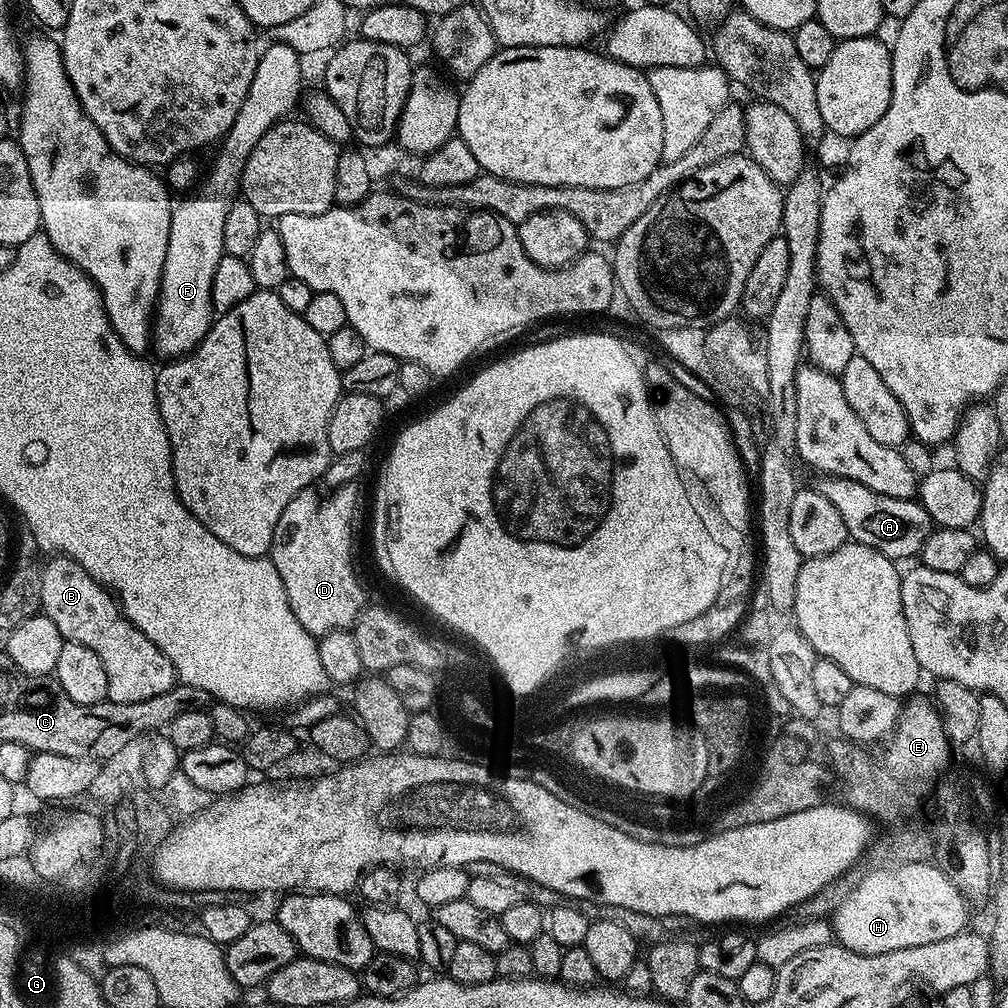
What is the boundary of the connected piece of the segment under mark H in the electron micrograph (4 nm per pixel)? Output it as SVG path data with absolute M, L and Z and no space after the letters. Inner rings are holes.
M935 863L904 865L898 869L869 871L865 875L830 917L835 939L844 948L858 954L890 954L890 950L906 950L910 946L927 946L929 942L942 942L942 938L954 938L954 934L969 927L968 897L961 894L948 873Z

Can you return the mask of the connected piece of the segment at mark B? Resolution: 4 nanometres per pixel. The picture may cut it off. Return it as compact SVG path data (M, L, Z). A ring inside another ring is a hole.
M59 554L53 555L52 560L42 567L42 602L40 603L43 615L58 626L65 641L73 640L82 646L90 646L94 654L98 654L103 668L106 670L106 686L108 687L108 700L114 704L133 704L146 702L146 698L158 698L158 694L166 694L176 685L176 671L142 634L121 613L119 603L115 596L104 585L98 583L76 560Z

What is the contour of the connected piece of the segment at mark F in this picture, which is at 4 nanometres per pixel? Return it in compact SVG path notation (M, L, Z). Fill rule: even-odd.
M277 42L270 43L271 45L267 49L266 47L261 51L260 61L258 62L258 70L254 70L254 82L250 82L250 90L246 94L246 98L244 99L243 106L238 110L238 118L234 122L234 126L230 129L230 131L225 134L222 143L219 145L220 153L216 156L216 161L212 164L212 173L207 176L203 181L204 184L204 192L197 191L195 194L197 196L189 195L187 198L189 200L184 200L175 205L172 209L172 221L170 222L170 242L166 246L166 262L162 266L162 278L160 279L160 298L156 302L156 306L154 309L154 323L152 325L152 338L150 341L151 347L156 348L156 352L160 356L164 356L163 358L179 358L182 356L187 356L189 352L194 351L197 346L200 345L204 340L205 334L208 333L208 329L212 327L212 322L214 319L214 313L212 311L212 295L210 294L210 286L214 282L214 270L218 270L218 262L224 256L224 247L222 246L222 230L224 229L226 223L226 214L228 213L228 206L230 201L237 195L239 186L240 186L240 175L244 172L244 163L246 162L246 158L250 158L250 154L254 150L254 146L258 146L258 142L262 138L262 134L266 134L266 130L270 130L274 125L280 123L281 120L285 119L289 115L288 112L292 107L299 105L302 100L302 91L300 92L300 87L304 84L304 72L300 69L300 62L302 62L302 56L296 53L290 46L286 44L281 44Z

